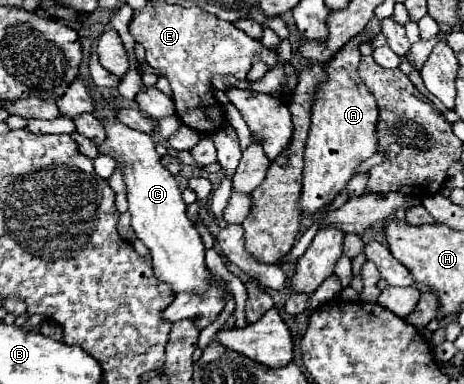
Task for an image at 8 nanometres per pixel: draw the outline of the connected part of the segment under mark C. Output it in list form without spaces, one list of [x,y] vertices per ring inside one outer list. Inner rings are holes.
[[[104,102],[104,110],[96,110],[96,118],[106,126],[106,142],[100,144],[100,152],[110,154],[112,158],[124,160],[124,180],[128,188],[128,204],[132,214],[132,228],[136,236],[144,242],[152,256],[154,276],[168,284],[174,294],[206,294],[210,288],[210,272],[204,260],[206,248],[194,228],[192,220],[186,214],[186,204],[178,188],[176,178],[160,164],[160,156],[154,150],[154,142],[148,134],[136,132],[116,120],[114,102]]]

